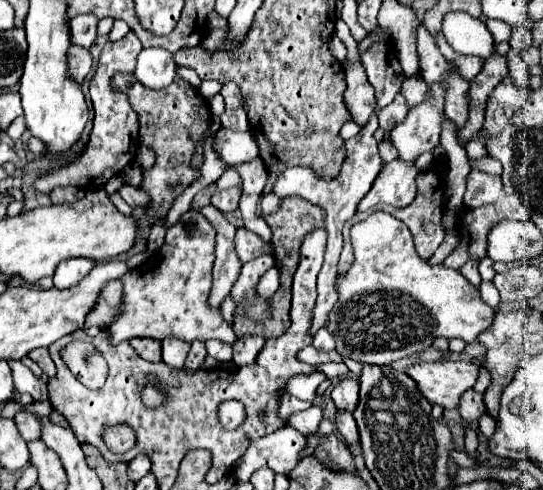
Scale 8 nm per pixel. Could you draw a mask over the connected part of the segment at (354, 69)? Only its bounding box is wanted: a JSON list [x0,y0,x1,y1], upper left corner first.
[335,20,375,126]

